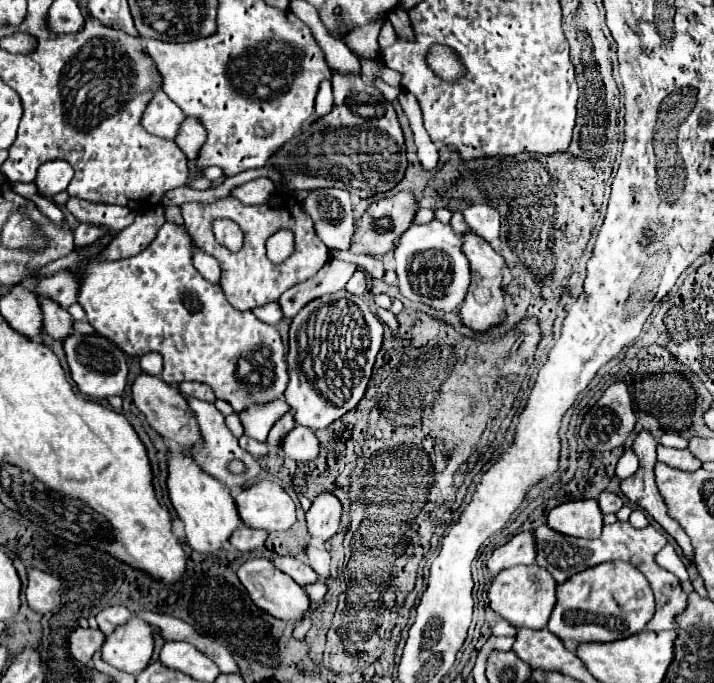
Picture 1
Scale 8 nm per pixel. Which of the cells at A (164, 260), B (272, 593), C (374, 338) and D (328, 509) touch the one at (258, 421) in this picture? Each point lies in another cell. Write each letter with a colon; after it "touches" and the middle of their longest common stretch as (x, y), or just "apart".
A: touches (261, 403)
B: apart
C: touches (287, 404)
D: apart

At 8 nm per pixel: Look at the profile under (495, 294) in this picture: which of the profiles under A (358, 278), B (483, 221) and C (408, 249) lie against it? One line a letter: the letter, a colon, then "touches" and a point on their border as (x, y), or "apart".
A: apart
B: touches (479, 236)
C: touches (470, 272)

